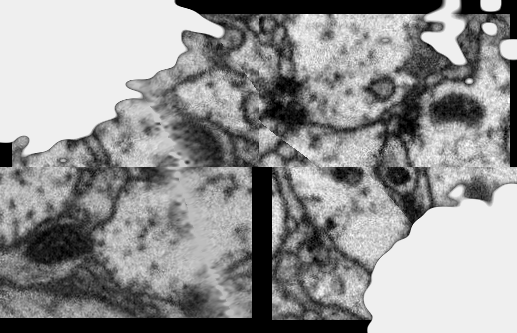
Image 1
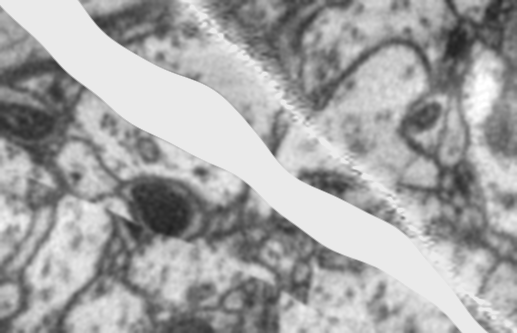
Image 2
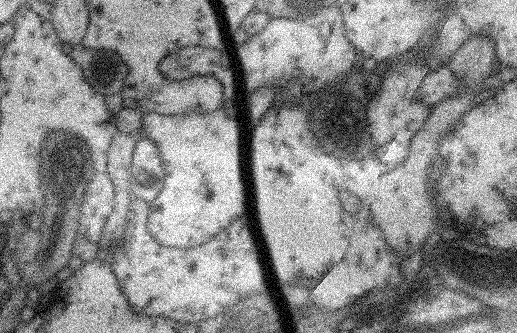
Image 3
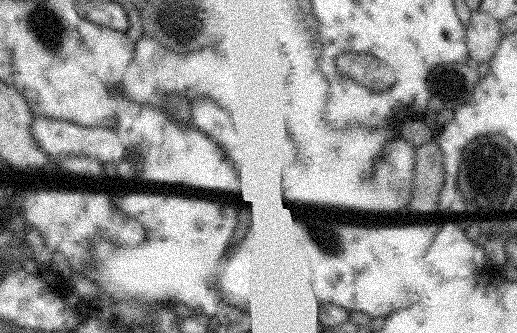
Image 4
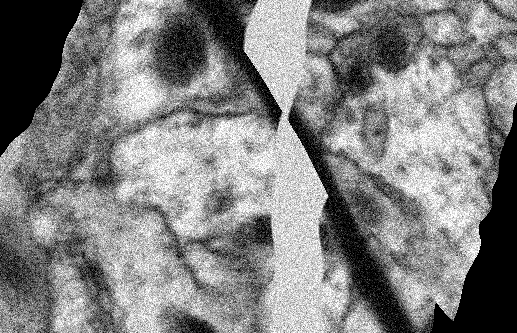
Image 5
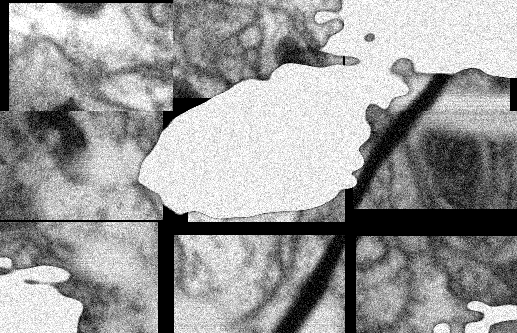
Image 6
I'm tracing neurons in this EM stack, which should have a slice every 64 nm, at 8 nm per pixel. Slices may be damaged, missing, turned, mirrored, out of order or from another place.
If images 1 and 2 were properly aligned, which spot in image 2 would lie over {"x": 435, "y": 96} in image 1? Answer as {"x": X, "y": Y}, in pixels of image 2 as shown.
{"x": 493, "y": 214}

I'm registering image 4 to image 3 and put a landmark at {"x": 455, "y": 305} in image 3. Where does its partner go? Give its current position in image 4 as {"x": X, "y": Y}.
{"x": 15, "y": 300}

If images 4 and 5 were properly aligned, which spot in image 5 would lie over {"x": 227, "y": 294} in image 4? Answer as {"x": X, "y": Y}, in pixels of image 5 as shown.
{"x": 119, "y": 102}

